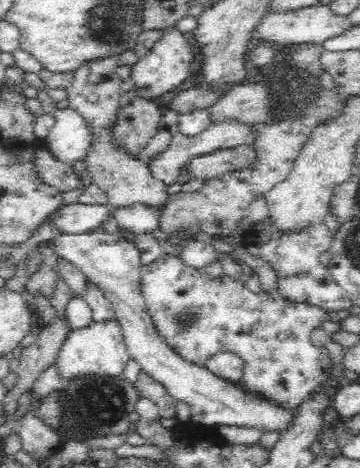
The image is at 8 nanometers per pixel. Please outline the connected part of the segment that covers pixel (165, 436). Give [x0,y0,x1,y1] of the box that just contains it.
[134,397,178,450]

